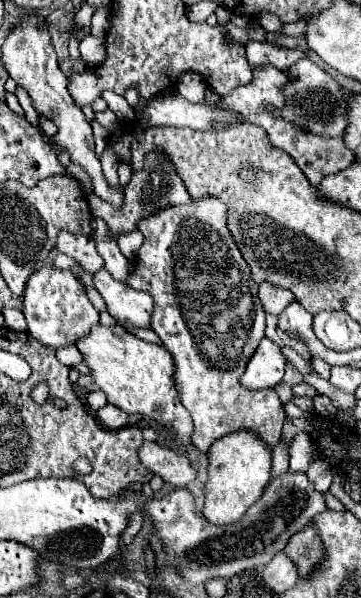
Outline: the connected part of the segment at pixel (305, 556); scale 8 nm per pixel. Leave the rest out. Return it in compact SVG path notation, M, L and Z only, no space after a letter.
M307 524L301 532L295 532L285 546L285 554L297 564L299 578L307 578L325 558L321 540L317 540L317 528Z

